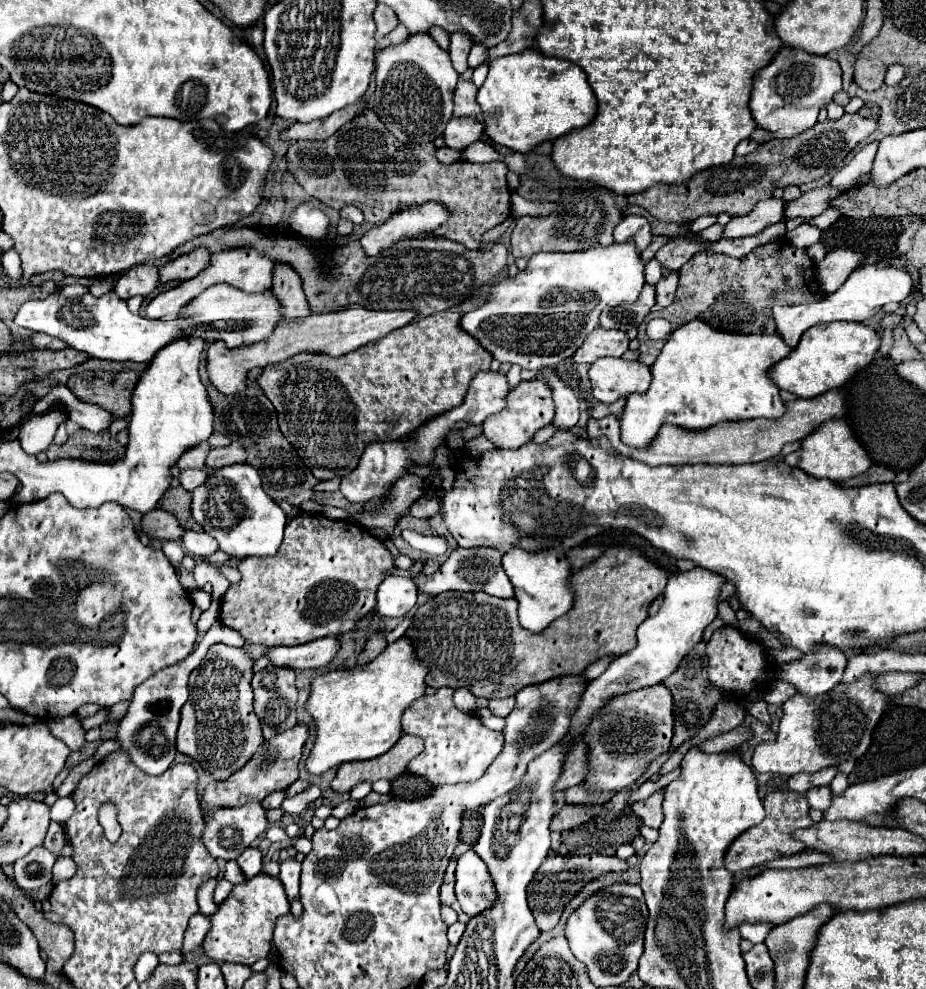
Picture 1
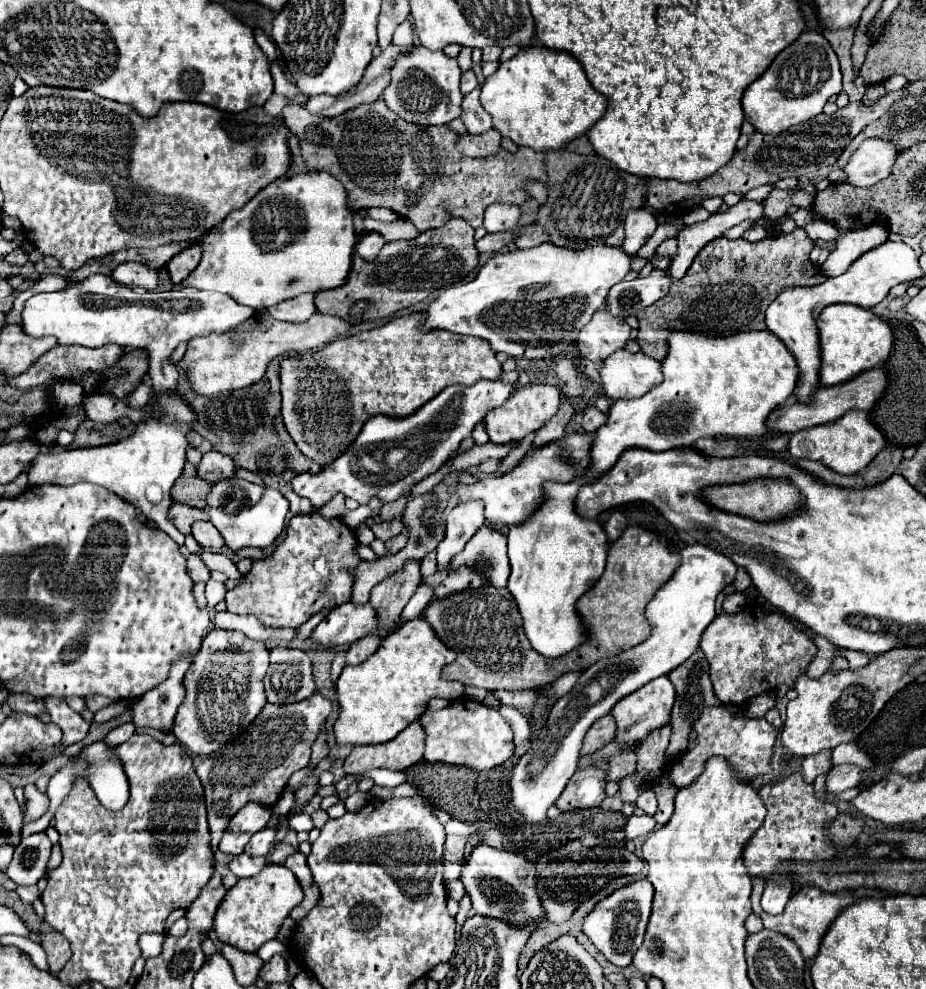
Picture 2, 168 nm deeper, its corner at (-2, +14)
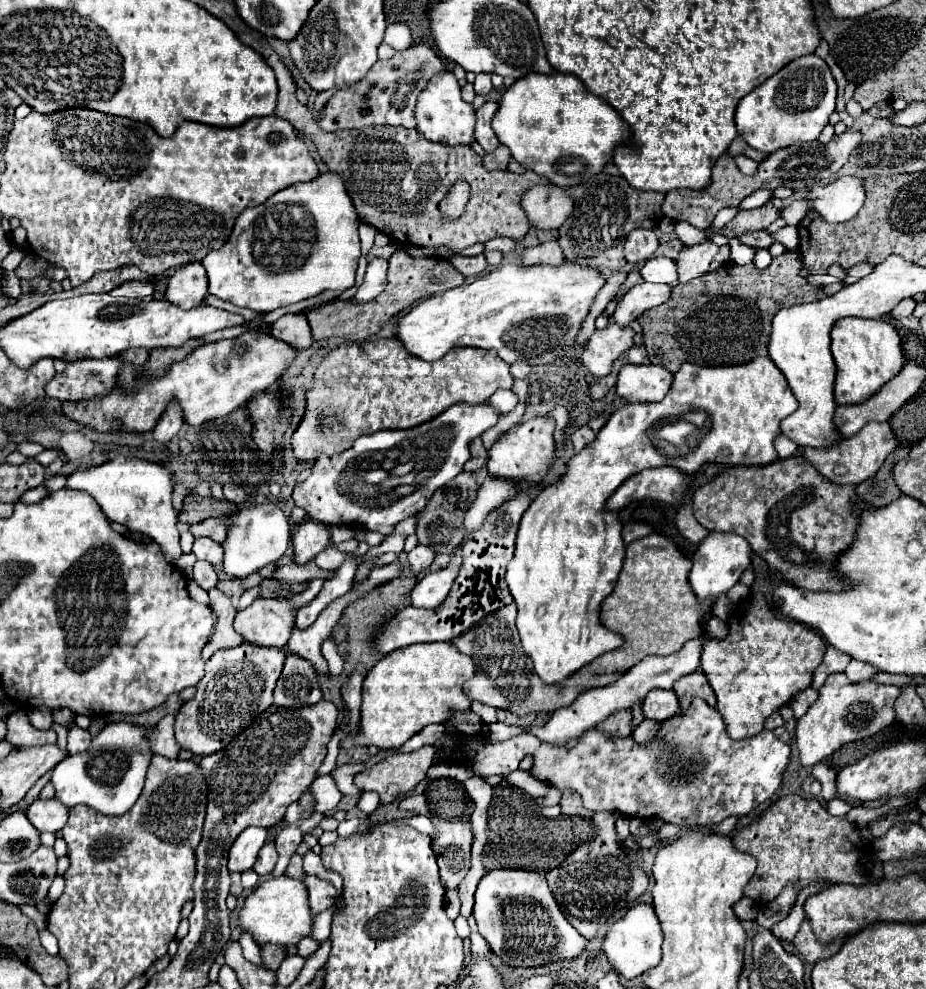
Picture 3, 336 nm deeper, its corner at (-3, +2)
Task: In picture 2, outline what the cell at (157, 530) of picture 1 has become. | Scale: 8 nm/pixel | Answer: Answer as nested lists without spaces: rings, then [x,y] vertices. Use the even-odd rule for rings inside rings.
[[[175,502],[171,506],[171,510],[169,510],[169,518],[177,526],[177,530],[187,536],[187,534],[191,534],[193,522],[197,522],[197,520],[209,520],[209,514],[207,514],[207,510],[199,510],[199,508],[191,508],[191,506]]]

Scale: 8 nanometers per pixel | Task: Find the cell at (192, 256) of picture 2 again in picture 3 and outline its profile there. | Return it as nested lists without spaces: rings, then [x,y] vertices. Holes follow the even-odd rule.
[[[190,262],[176,268],[176,272],[168,280],[166,300],[176,302],[176,306],[182,308],[200,306],[206,296],[208,296],[208,278],[200,262]]]

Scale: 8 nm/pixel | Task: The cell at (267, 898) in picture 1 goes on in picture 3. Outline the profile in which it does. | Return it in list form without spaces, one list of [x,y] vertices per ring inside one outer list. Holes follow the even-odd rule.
[[[288,876],[270,878],[262,884],[258,884],[248,898],[244,900],[244,906],[238,914],[238,930],[240,934],[248,932],[256,944],[298,944],[304,936],[310,934],[314,916],[308,908],[308,890],[302,880],[294,880]]]

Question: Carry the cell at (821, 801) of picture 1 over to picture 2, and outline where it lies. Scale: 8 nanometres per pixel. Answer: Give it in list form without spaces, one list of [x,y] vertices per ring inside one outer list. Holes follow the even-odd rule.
[[[841,764],[841,766],[833,766],[827,774],[827,792],[829,794],[839,794],[843,790],[855,788],[861,782],[861,768],[859,766],[851,766],[851,764]]]

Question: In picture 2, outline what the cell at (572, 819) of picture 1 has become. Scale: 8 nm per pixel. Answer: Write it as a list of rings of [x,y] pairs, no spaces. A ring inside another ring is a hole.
[[[581,768],[567,782],[563,794],[557,798],[561,812],[575,808],[597,808],[605,798],[605,774],[599,768]]]

